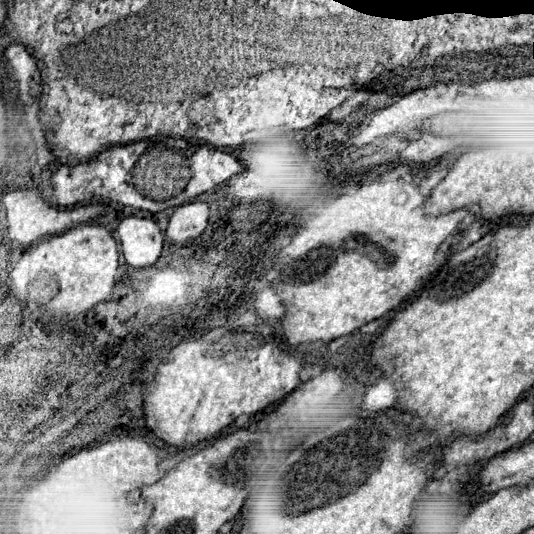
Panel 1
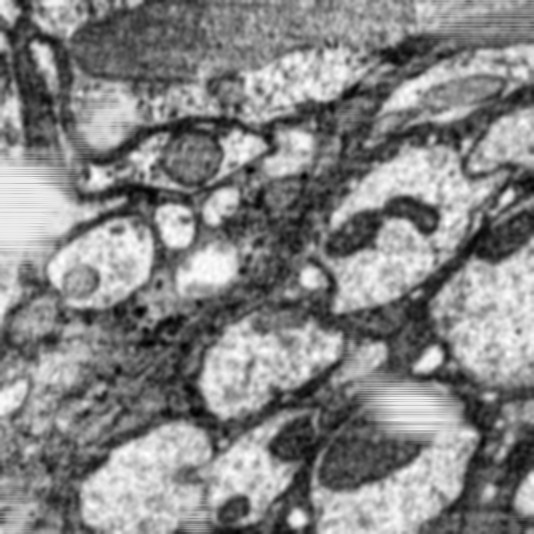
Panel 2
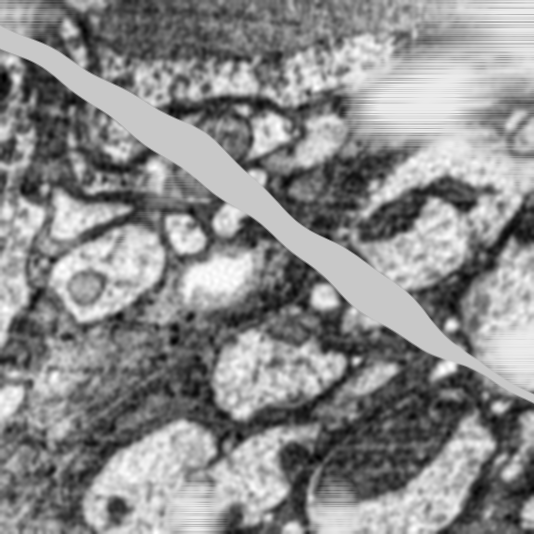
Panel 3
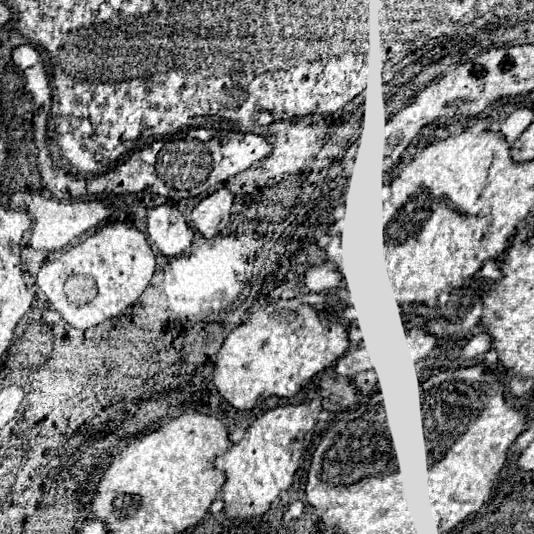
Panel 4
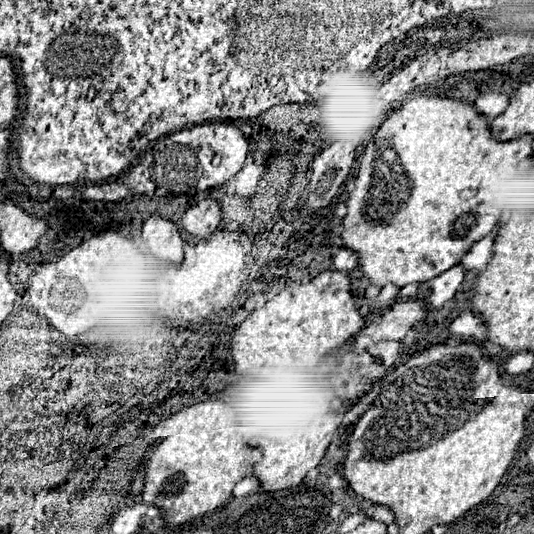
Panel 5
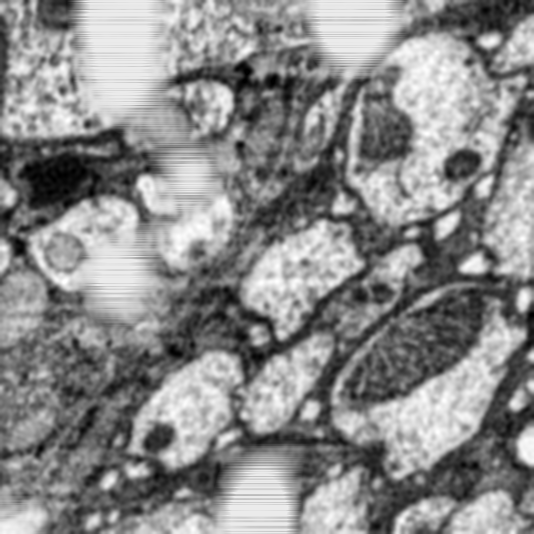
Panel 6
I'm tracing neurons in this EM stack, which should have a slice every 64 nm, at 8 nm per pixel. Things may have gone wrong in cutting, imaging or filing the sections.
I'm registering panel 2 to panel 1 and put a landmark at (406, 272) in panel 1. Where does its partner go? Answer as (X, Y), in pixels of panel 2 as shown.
(442, 240)

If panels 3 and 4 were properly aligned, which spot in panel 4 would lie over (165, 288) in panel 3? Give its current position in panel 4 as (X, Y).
(154, 288)

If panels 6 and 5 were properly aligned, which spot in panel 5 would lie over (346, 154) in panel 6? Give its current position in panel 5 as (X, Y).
(354, 207)

